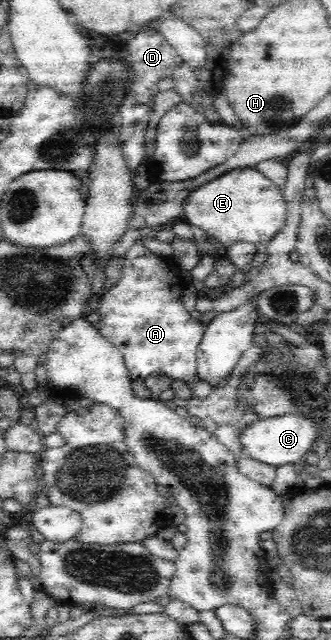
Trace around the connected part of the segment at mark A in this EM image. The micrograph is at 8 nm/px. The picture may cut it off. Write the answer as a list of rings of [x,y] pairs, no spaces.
[[[141,240],[134,241],[120,259],[120,277],[102,291],[94,310],[101,321],[97,329],[121,350],[133,381],[159,374],[185,381],[193,389],[200,381],[196,355],[205,327],[182,306],[184,280],[172,271],[168,258],[157,256]]]

